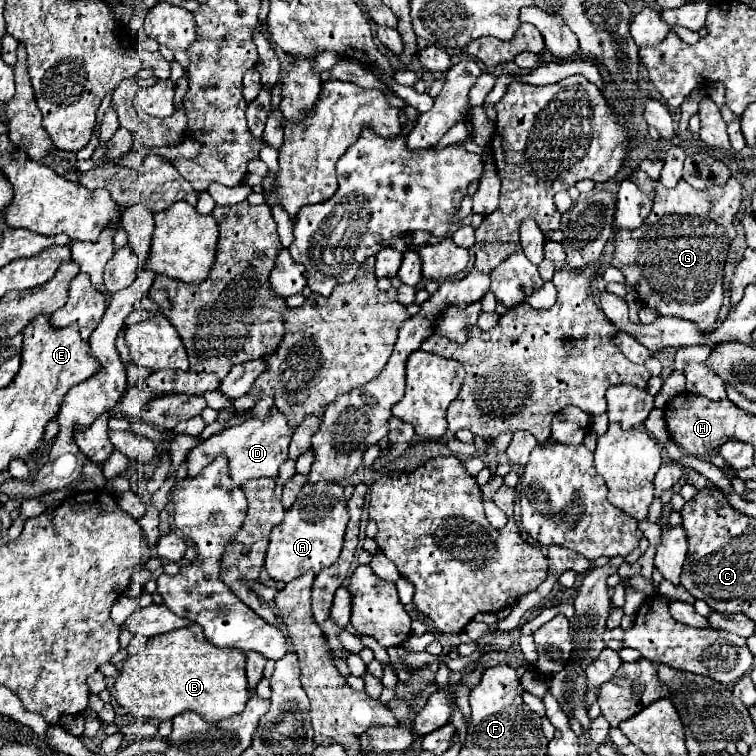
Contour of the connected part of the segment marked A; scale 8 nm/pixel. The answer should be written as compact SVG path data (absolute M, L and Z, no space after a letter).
M320 480L316 484L304 484L292 508L286 510L284 520L270 532L270 544L264 560L264 568L270 578L288 584L306 572L318 574L332 566L340 556L348 518L342 482L334 484Z

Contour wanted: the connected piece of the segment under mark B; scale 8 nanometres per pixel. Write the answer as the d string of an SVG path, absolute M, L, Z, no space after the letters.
M198 624L150 638L142 652L124 660L114 688L118 704L130 715L157 725L186 710L200 714L206 722L218 722L242 712L250 700L244 654L208 644Z

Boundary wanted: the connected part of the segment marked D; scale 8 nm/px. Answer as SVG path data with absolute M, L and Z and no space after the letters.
M272 408L272 418L268 422L250 418L238 426L226 428L220 434L210 436L208 440L200 442L196 448L192 448L186 456L186 474L188 476L198 476L204 466L208 466L216 456L228 458L228 470L230 470L230 480L236 486L242 486L248 480L256 480L262 476L276 478L280 464L288 458L288 444L290 444L292 432L288 428L288 420L284 414L278 412L278 408Z

